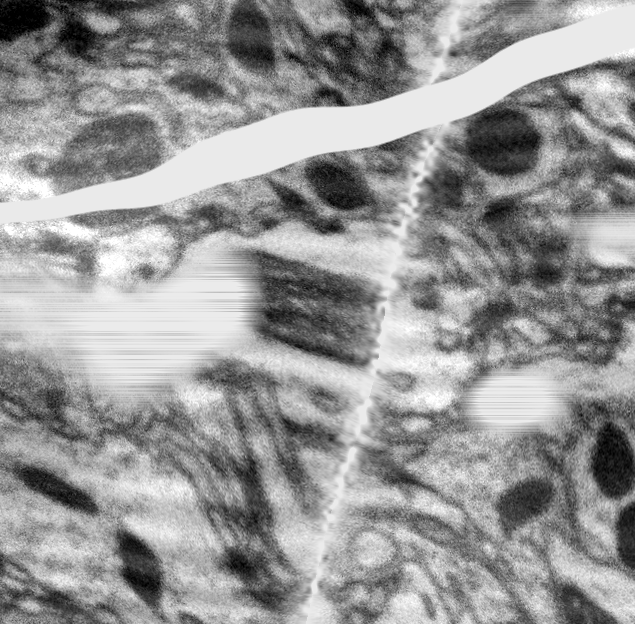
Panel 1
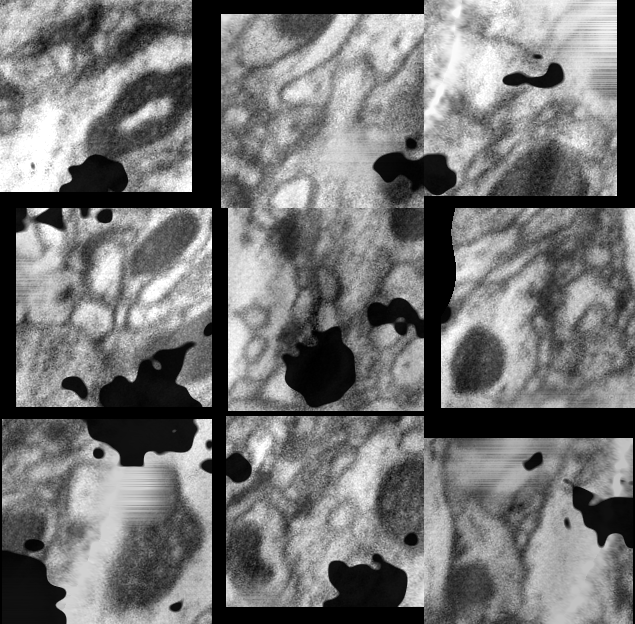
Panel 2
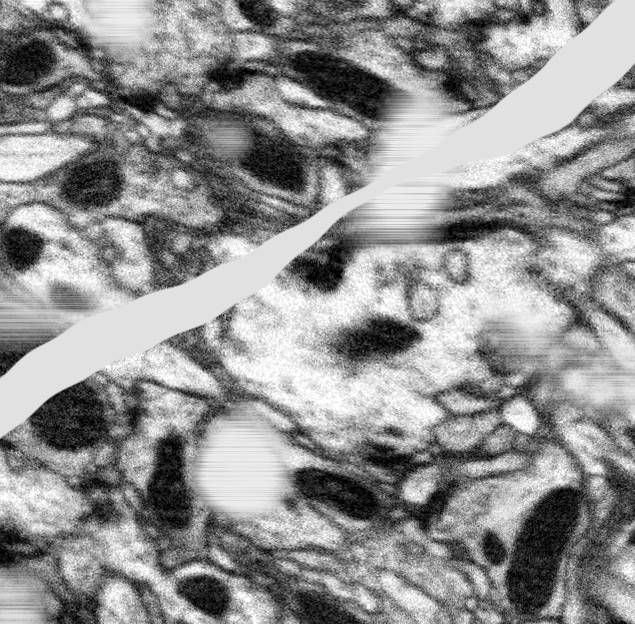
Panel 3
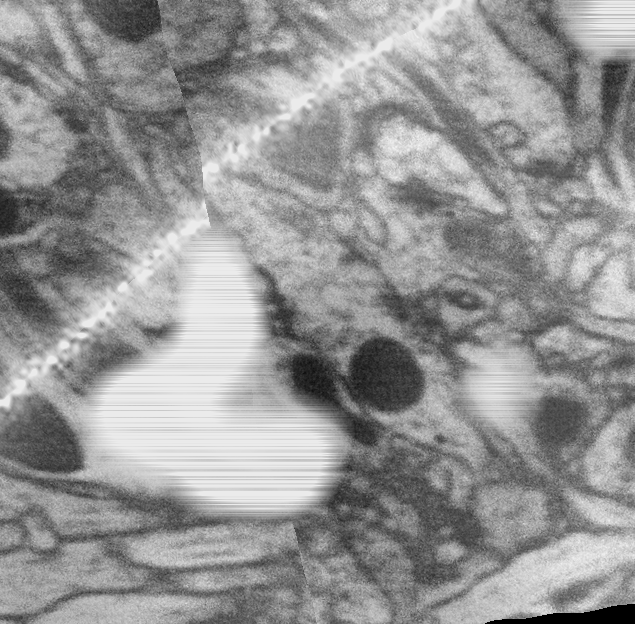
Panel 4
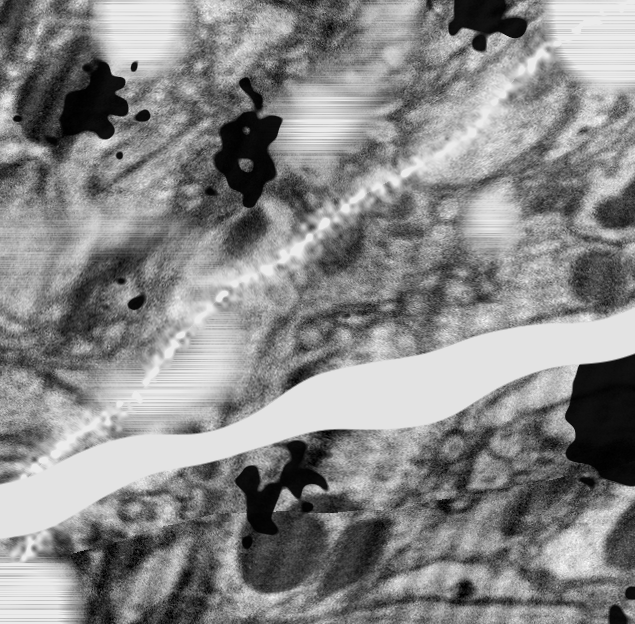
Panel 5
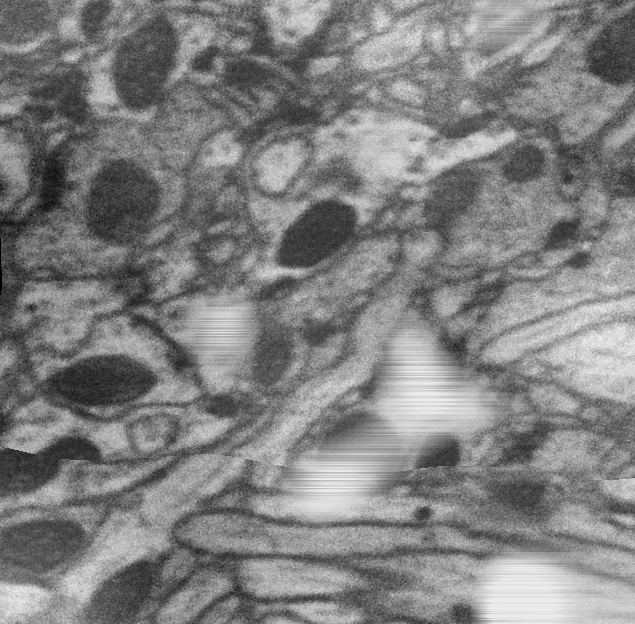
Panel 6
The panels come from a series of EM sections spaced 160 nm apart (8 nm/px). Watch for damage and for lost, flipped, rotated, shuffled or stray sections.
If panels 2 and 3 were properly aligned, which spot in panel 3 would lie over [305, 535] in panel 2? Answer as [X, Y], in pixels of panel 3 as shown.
[50, 104]

